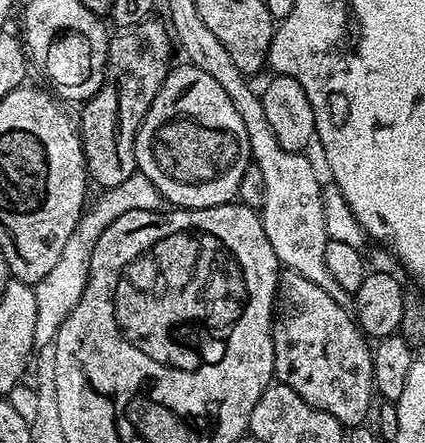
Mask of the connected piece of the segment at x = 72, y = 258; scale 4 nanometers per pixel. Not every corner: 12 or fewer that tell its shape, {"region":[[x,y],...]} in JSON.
{"region":[[132,174],[80,216],[62,256],[32,286],[34,347],[58,328],[90,280],[94,244],[118,216],[160,210],[158,188]]}

